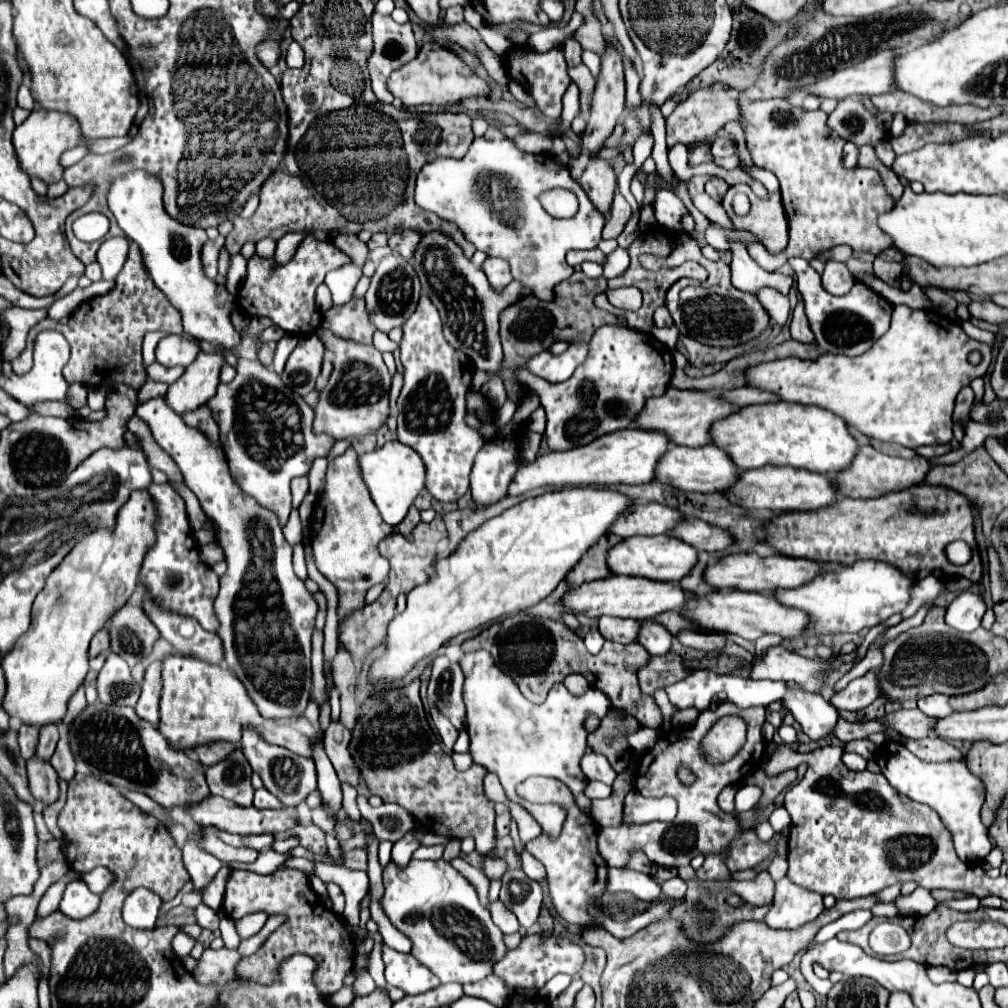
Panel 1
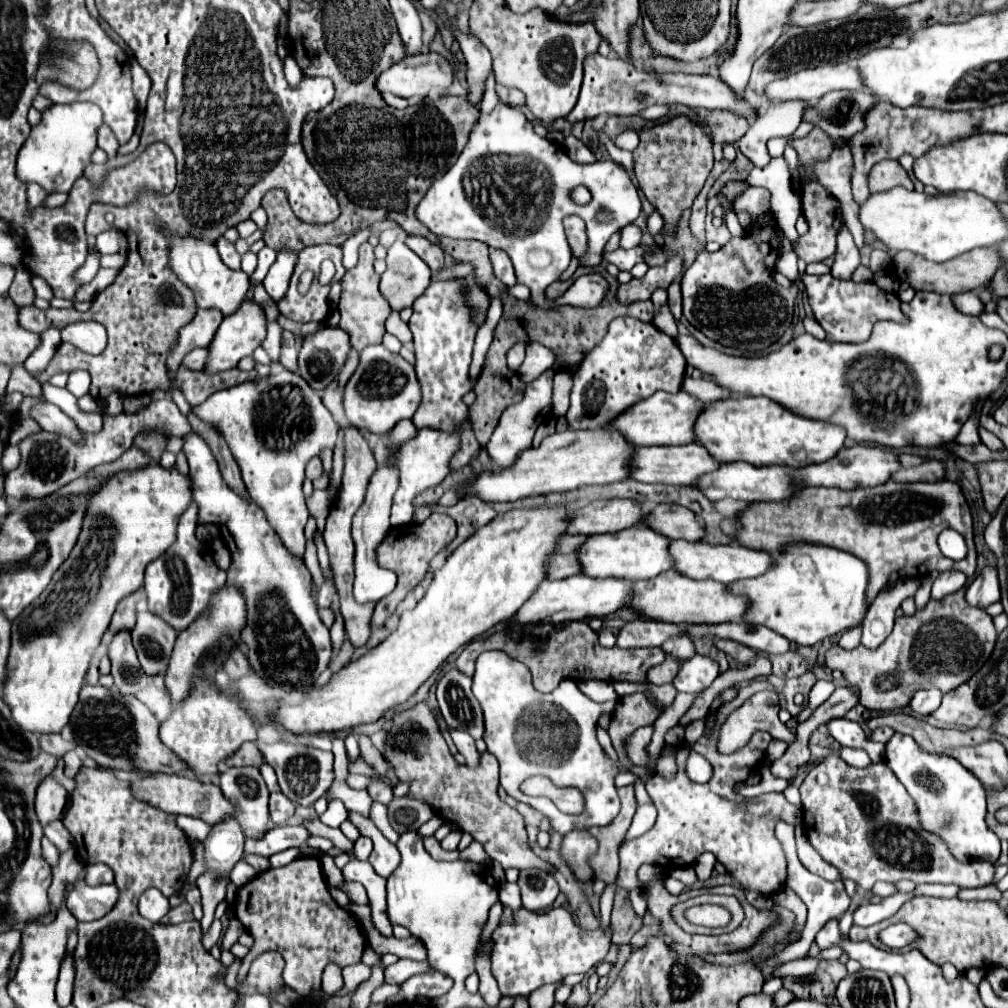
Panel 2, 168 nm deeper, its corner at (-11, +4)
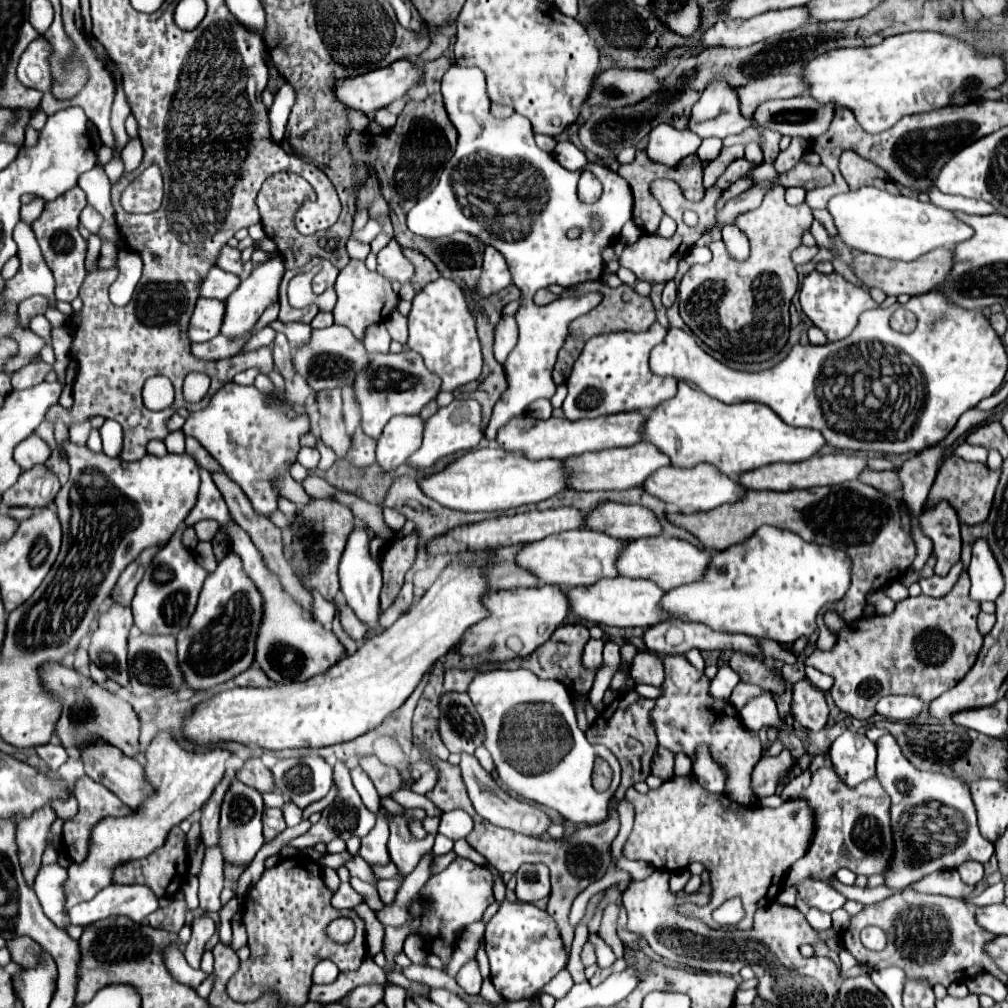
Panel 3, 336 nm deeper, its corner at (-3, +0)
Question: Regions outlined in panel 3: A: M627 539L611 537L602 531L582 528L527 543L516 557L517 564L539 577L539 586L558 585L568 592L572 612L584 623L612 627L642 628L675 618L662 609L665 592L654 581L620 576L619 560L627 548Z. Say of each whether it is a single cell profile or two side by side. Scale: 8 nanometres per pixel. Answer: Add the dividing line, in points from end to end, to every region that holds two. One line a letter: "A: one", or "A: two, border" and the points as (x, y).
A: two, border (619, 576), (607, 577), (589, 585), (573, 586), (566, 589)

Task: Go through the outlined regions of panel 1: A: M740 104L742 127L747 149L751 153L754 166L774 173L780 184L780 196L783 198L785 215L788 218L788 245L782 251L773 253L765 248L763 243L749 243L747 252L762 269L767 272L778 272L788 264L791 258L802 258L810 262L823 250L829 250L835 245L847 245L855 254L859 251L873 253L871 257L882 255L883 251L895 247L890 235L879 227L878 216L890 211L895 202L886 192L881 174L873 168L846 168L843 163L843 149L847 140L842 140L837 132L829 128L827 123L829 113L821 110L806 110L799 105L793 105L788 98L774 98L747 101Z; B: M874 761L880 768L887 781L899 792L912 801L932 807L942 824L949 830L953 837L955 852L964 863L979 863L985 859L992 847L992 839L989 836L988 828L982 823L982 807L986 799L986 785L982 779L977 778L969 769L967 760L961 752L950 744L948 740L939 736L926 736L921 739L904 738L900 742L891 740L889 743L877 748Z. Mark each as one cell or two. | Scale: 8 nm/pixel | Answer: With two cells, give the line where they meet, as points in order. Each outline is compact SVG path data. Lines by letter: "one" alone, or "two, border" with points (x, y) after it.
A: one
B: two, border (899, 743), (925, 760), (943, 761), (964, 757)

